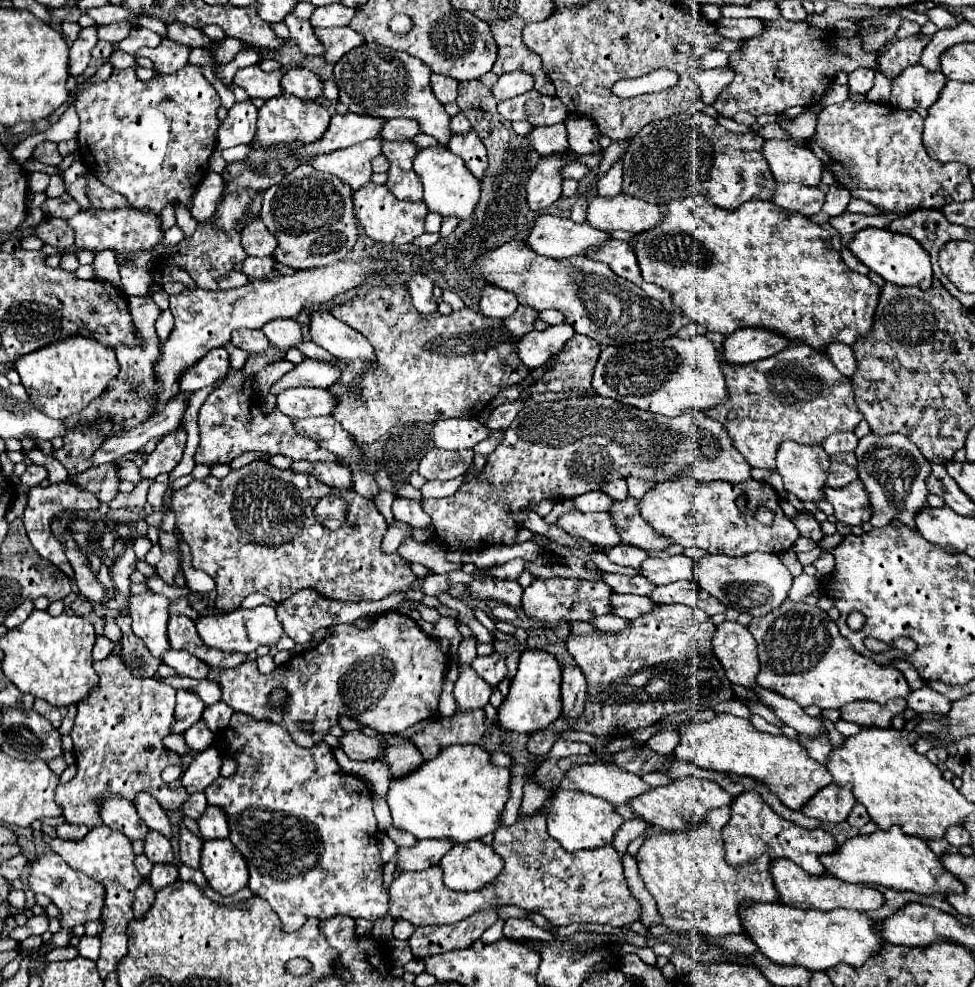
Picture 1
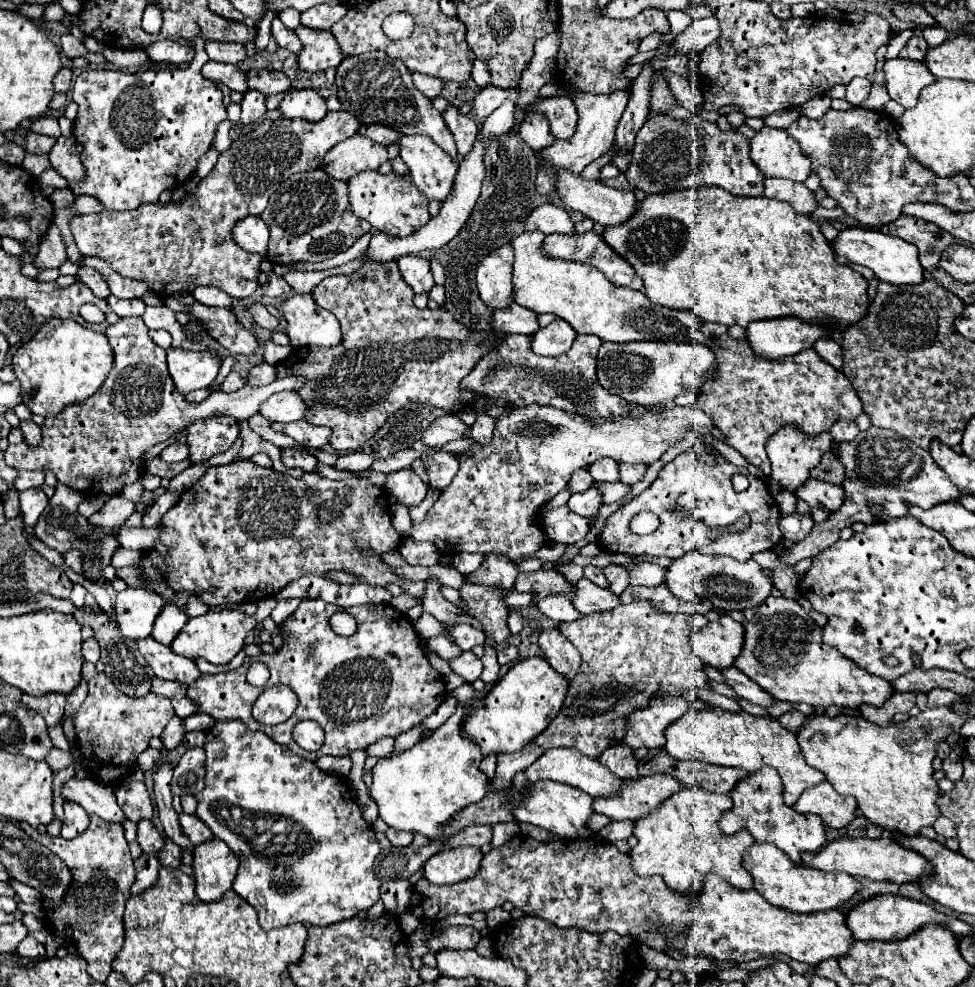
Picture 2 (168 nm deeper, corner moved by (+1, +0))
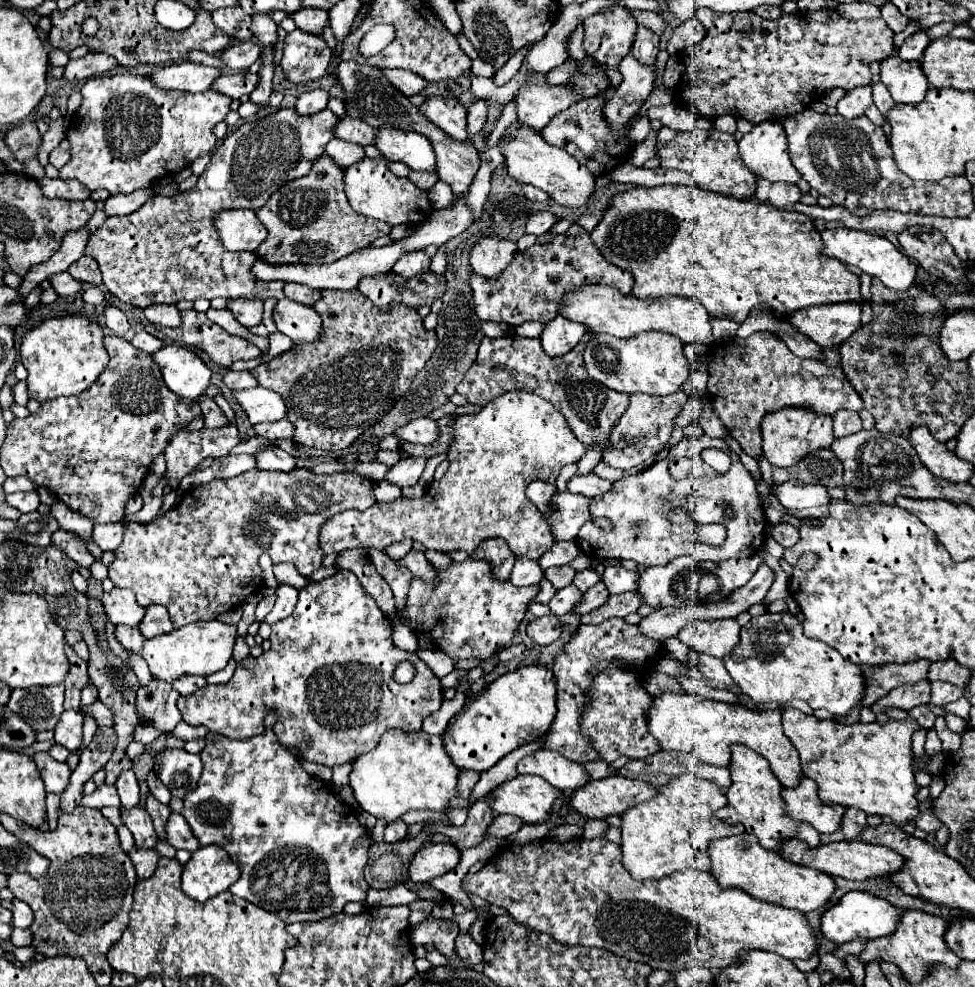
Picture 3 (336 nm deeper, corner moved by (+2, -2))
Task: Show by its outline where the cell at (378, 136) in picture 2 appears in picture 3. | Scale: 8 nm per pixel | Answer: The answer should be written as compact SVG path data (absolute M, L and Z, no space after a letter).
M344 117L336 123L336 129L334 129L334 137L338 139L344 139L344 141L350 141L350 143L358 143L358 145L372 145L374 143L374 135L376 131L360 121L360 119L354 119L354 117Z

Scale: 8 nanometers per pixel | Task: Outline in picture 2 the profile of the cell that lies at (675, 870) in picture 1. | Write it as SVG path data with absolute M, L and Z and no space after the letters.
M685 787L661 803L651 815L635 823L637 845L631 849L631 861L637 875L661 875L673 893L697 899L703 891L705 875L715 873L735 889L753 889L753 877L745 873L743 855L755 843L747 831L727 835L719 829L723 813L733 807L731 795L709 793L699 787Z

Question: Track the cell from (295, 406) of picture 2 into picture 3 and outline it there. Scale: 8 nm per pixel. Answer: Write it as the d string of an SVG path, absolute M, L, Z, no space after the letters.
M254 387L254 389L236 389L232 393L252 425L264 421L278 421L286 417L284 401L276 391Z

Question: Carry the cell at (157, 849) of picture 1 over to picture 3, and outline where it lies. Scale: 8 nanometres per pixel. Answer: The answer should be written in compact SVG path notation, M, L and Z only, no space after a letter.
M138 805L136 809L122 809L120 815L122 815L122 823L132 831L138 847L152 849L156 845L158 837L156 837L152 819L142 805Z

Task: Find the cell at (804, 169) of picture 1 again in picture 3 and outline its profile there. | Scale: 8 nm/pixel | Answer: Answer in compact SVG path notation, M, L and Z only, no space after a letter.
M768 119L754 125L754 129L738 141L738 147L742 161L756 177L798 183L800 173L788 157L786 133L780 121Z

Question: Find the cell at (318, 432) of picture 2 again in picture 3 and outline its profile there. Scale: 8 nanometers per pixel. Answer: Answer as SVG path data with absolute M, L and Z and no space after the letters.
M284 419L284 421L276 421L276 423L258 423L258 425L254 425L254 431L256 431L256 435L272 439L272 441L284 439L284 437L292 439L294 425L288 419Z

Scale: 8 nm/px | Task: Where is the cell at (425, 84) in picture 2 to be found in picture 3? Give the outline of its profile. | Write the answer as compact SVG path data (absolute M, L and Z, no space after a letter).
M380 69L380 73L384 73L384 79L400 93L404 93L406 97L420 93L428 83L424 79L420 79L418 75L414 75L412 71L404 71L404 69Z

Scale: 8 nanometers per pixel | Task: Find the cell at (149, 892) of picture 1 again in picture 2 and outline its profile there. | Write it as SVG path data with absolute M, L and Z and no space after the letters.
M141 855L137 861L135 861L135 867L137 867L137 879L135 883L131 885L131 895L141 895L143 891L147 891L149 887L153 887L153 881L157 881L157 875L159 875L159 859L157 855Z

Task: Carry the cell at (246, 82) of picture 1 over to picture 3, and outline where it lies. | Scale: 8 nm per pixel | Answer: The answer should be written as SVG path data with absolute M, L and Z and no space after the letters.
M182 61L182 63L172 63L166 67L154 69L148 75L148 79L160 89L198 93L198 91L208 91L212 87L212 81L220 73L222 71L216 67L206 67L206 65L196 65L192 61Z

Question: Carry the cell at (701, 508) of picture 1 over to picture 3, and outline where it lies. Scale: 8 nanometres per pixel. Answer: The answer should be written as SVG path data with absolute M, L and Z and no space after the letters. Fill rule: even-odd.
M708 435L690 439L682 437L680 443L676 443L668 457L662 461L656 461L646 471L640 471L636 475L622 477L614 481L612 489L600 497L594 497L590 501L590 515L592 517L610 517L614 521L614 531L604 533L594 527L592 521L584 523L576 545L580 545L580 551L590 555L592 559L632 559L640 567L654 567L654 565L666 565L674 557L690 555L698 561L724 561L724 559L742 559L752 557L758 553L762 543L766 541L766 517L758 505L758 493L756 493L756 481L752 479L750 471L742 465L740 457L730 451L730 447L722 439L712 439ZM706 447L716 447L724 451L730 459L730 471L720 475L712 467L702 463L700 453ZM672 457L690 457L696 461L696 467L692 475L684 481L676 481L668 471L668 461ZM728 501L732 509L736 511L734 519L724 519L722 503ZM674 507L686 507L690 511L690 521L686 525L674 525L668 519L668 513ZM700 523L720 523L726 527L726 539L722 545L706 545L698 539L696 527Z

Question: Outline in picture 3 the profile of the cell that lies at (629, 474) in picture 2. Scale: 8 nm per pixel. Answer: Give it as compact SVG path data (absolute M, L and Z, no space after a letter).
M676 391L668 397L656 397L656 395L646 395L646 393L634 393L630 395L630 405L616 423L616 429L612 429L612 449L606 449L602 461L610 467L630 471L634 467L640 467L648 459L652 459L656 453L660 453L668 441L670 433L674 429L674 419L682 411L686 403L684 391Z

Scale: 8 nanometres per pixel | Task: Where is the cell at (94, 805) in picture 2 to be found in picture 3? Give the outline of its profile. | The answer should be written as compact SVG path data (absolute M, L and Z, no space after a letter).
M40 751L40 753L34 753L32 755L40 775L42 775L42 781L46 785L46 791L50 793L62 793L68 785L68 779L70 779L70 769L66 767L66 763L60 763L60 761L54 761L48 753Z

